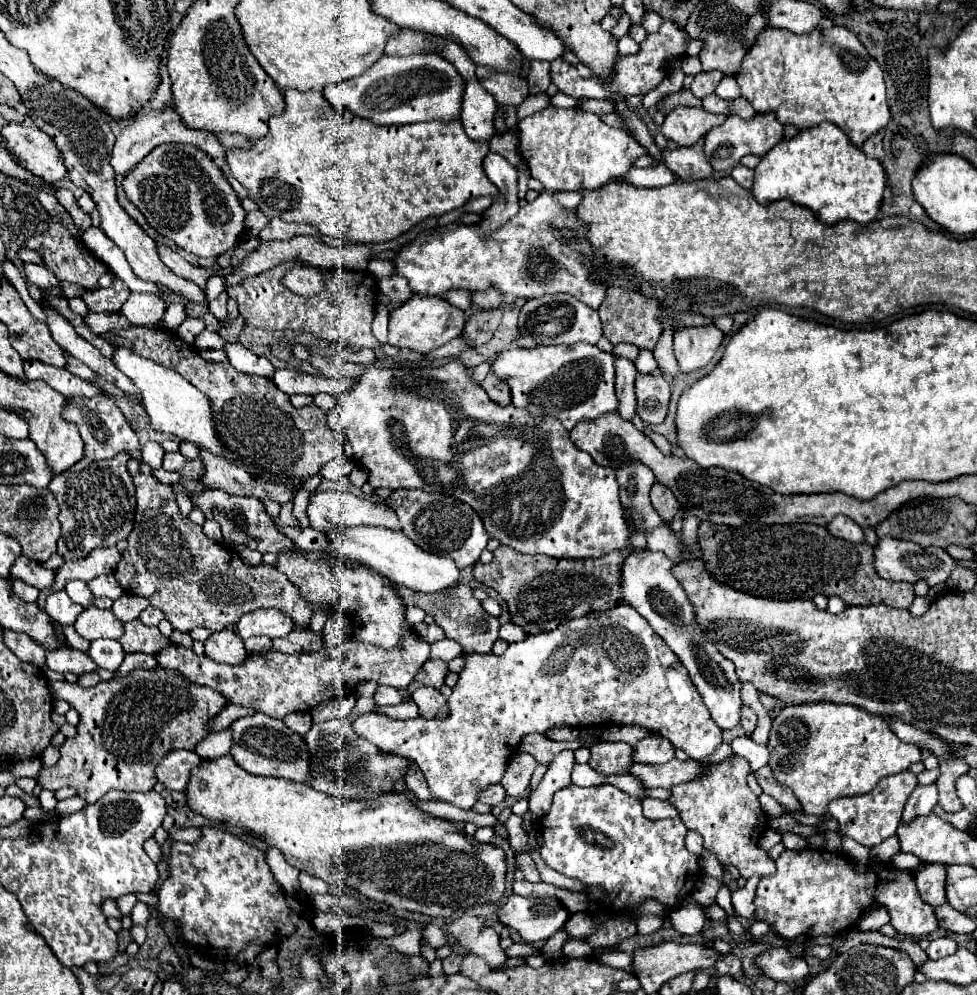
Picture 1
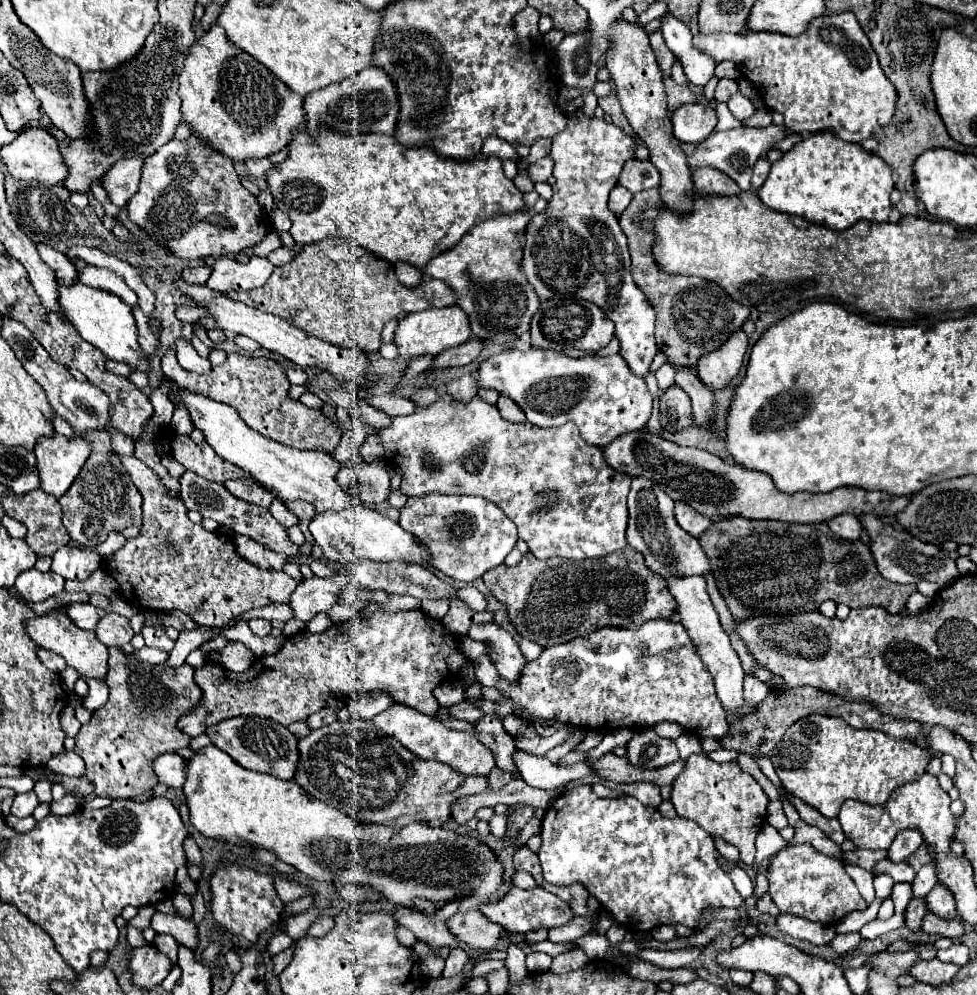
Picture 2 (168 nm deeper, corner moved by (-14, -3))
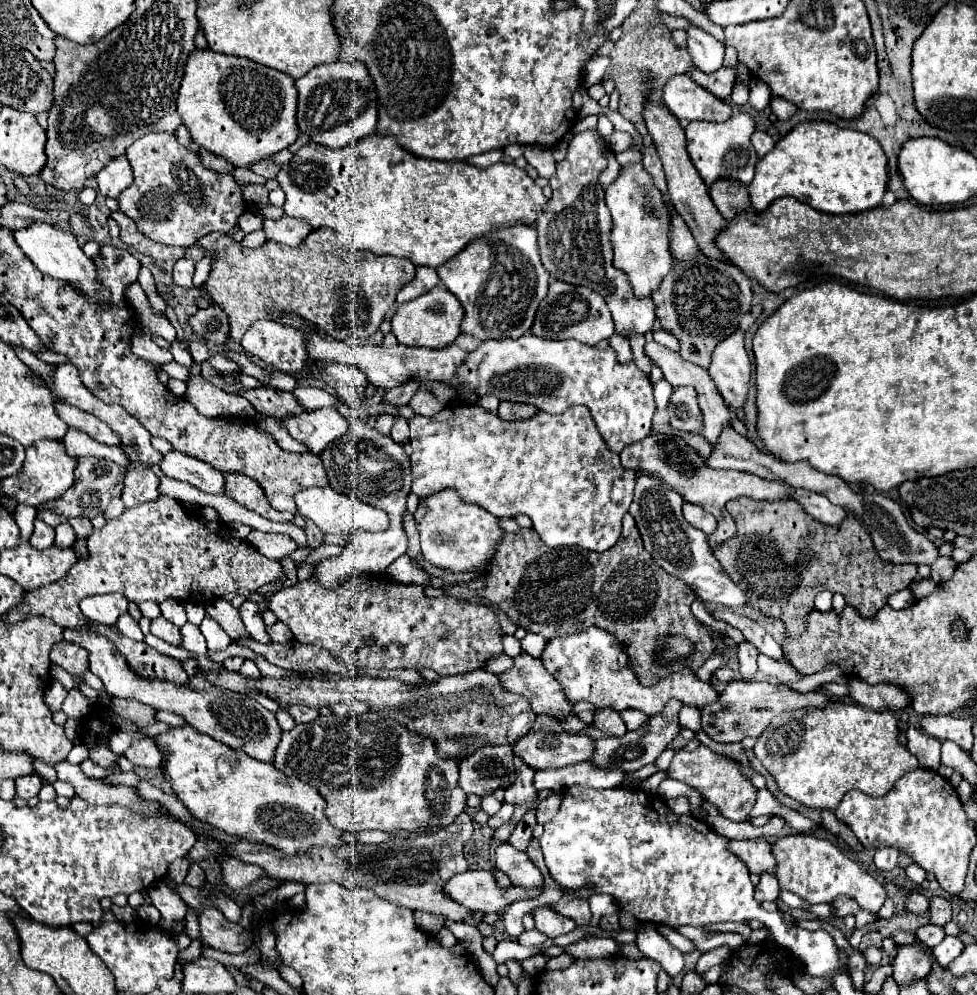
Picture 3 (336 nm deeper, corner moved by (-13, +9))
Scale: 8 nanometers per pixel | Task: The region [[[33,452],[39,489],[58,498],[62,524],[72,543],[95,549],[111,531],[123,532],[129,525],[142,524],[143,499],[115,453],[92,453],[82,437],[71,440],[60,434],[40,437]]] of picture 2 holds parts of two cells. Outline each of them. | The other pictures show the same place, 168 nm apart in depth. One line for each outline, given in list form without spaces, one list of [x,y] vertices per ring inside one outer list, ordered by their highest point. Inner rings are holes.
[[[63,435],[40,437],[35,455],[39,489],[59,498],[70,489],[73,481],[91,455],[91,446],[82,437],[66,439]]]
[[[92,453],[65,495],[58,498],[62,524],[71,542],[93,548],[106,541],[111,531],[123,532],[129,525],[141,525],[143,499],[115,453]]]

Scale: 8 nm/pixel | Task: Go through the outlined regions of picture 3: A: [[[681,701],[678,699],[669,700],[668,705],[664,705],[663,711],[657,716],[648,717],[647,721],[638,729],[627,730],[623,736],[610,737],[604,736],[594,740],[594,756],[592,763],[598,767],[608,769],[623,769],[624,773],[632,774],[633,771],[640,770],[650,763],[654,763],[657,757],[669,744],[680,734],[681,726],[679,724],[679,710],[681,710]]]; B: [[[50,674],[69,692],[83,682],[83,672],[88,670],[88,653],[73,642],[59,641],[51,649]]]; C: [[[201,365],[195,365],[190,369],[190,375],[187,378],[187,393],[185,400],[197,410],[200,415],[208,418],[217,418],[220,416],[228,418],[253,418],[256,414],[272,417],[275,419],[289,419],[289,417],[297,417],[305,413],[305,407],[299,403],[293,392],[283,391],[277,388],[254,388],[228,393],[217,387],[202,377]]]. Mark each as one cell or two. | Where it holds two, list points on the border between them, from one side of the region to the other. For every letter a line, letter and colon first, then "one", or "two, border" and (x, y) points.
A: one
B: two, border (52, 663), (56, 663), (67, 670), (78, 683)
C: two, border (235, 394), (242, 396), (256, 413)

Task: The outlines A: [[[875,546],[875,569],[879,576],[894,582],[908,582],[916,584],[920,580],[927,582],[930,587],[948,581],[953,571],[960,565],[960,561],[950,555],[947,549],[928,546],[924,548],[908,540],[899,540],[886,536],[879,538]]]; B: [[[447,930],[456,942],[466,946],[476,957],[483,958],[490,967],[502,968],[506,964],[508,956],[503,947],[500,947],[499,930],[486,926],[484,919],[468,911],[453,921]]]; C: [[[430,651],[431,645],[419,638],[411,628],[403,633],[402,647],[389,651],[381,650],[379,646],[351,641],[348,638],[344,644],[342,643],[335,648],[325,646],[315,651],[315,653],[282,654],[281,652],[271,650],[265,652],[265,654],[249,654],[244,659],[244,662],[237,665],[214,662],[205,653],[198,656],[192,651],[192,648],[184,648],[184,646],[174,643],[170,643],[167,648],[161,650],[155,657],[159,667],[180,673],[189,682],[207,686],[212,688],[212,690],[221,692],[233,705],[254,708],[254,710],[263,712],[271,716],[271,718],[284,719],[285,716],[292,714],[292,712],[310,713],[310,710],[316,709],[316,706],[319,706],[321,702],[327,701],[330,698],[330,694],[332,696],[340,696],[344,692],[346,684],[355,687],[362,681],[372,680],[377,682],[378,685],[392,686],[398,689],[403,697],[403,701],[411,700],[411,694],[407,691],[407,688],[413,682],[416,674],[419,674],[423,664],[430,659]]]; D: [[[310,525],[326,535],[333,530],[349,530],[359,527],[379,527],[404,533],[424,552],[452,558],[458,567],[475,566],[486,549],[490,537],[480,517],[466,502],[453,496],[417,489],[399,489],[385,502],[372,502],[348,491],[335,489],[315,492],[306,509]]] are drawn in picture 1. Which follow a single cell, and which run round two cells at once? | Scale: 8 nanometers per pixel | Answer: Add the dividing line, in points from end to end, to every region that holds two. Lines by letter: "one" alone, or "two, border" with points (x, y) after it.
A: one
B: one
C: one
D: two, border (384, 502), (398, 518), (401, 532)

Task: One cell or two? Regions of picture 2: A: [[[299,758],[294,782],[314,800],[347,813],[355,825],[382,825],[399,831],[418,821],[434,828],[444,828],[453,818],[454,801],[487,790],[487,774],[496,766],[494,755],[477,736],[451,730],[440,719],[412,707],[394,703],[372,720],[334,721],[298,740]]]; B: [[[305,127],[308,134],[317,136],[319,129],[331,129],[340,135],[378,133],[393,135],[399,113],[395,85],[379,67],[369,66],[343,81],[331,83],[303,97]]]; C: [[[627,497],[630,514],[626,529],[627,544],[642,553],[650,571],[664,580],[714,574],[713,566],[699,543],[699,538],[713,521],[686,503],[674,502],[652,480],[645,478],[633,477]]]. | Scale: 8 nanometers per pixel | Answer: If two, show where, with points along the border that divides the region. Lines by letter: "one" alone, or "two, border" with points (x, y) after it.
A: two, border (370, 720), (422, 758), (437, 760), (469, 775), (483, 775), (485, 777)
B: one
C: two, border (675, 502), (675, 520), (688, 533), (698, 538)

